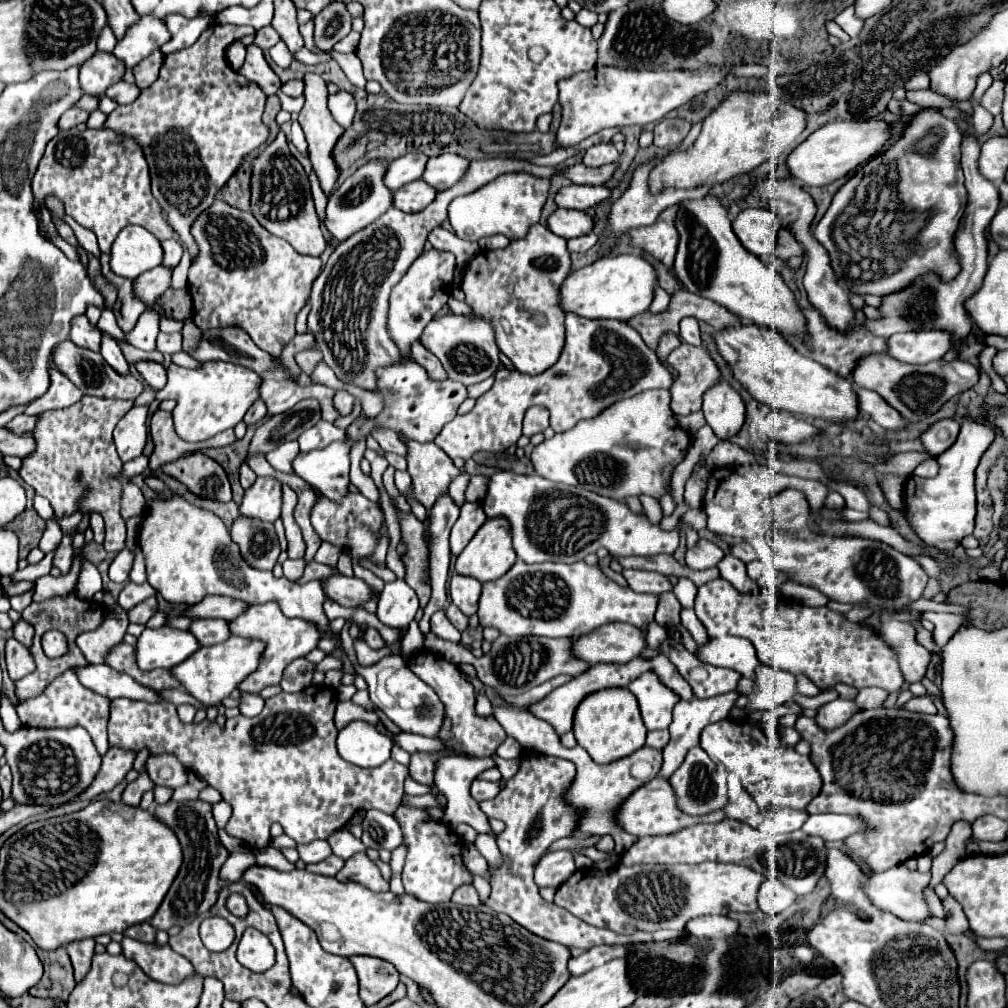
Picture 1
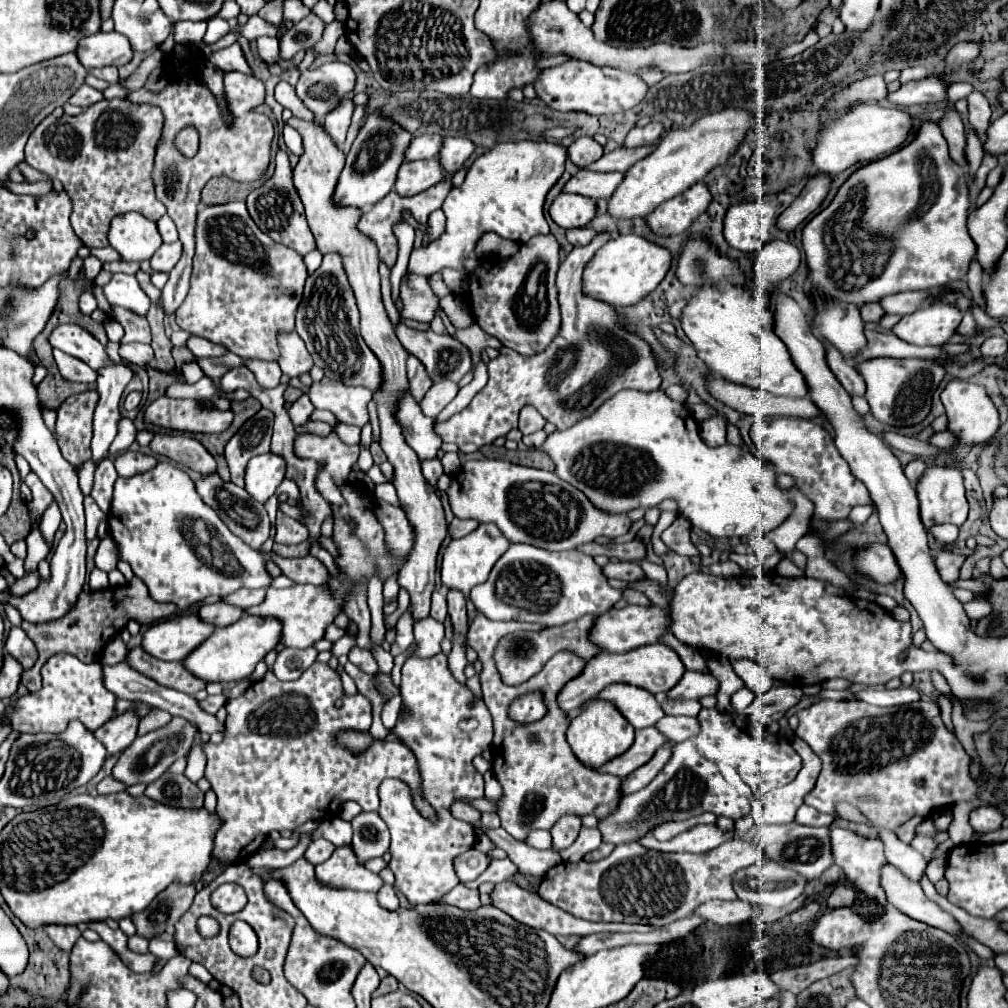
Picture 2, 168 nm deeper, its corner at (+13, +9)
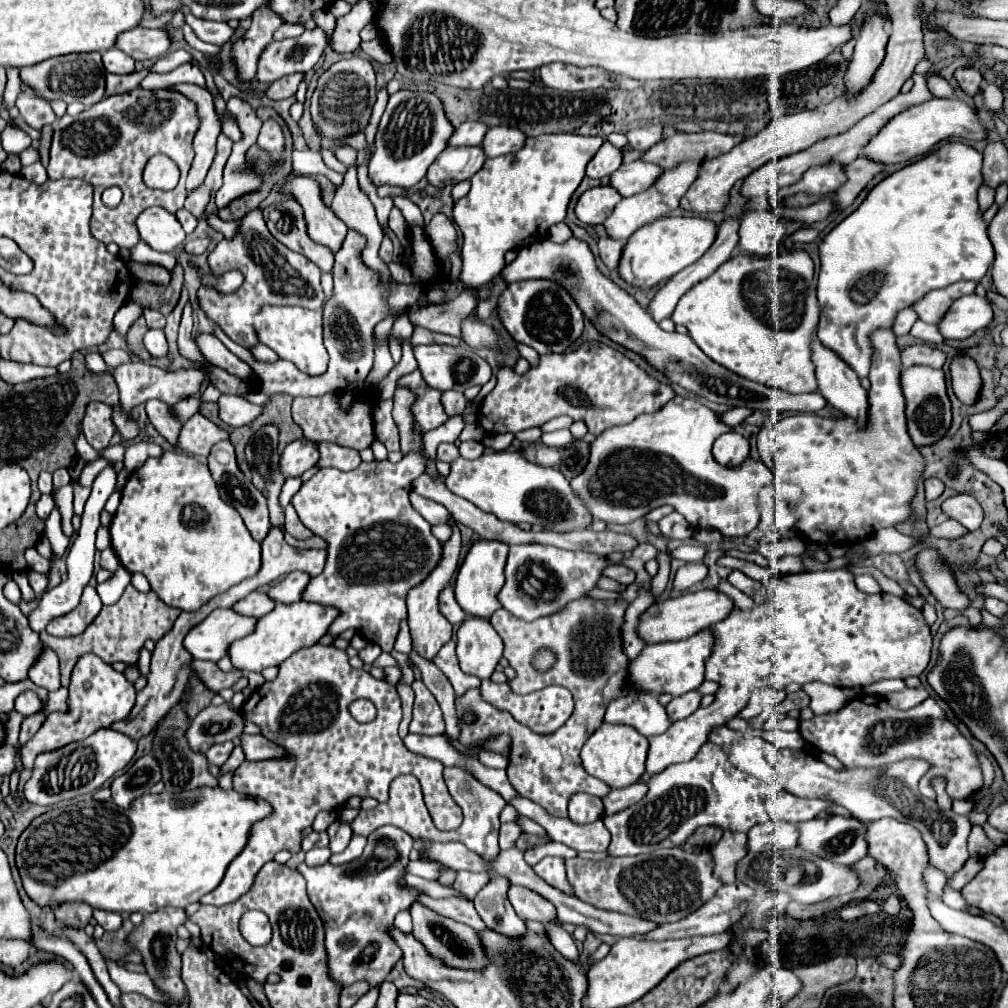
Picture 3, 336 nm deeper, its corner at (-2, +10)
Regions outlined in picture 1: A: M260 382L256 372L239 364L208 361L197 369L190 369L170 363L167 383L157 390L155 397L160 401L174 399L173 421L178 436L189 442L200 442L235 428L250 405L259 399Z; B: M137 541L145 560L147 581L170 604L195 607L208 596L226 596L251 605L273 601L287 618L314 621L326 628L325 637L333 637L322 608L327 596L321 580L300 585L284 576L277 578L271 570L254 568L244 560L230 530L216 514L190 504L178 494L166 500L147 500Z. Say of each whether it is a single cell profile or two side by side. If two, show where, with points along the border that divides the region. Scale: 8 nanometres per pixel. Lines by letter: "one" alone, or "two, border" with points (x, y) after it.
A: one
B: one

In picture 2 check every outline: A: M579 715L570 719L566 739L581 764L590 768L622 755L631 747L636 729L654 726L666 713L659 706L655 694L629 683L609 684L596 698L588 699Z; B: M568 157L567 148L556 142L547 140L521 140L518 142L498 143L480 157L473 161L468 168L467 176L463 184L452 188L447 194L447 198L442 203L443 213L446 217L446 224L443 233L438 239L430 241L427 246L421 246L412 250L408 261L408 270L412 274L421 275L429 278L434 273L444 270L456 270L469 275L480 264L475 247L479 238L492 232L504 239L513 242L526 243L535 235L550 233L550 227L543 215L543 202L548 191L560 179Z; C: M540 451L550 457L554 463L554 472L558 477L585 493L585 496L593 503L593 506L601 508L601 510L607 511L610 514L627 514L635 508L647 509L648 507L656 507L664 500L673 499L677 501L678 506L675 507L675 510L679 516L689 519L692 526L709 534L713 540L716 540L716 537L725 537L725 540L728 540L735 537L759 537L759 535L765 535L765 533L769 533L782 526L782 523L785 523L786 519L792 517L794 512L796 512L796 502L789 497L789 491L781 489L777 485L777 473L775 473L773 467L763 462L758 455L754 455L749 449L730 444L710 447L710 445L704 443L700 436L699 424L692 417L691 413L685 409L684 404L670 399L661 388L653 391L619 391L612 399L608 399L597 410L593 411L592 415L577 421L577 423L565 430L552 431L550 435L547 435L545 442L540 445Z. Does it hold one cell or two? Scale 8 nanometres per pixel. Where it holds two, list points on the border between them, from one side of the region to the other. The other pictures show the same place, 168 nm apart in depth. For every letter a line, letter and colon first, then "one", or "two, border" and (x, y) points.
A: two, border (597, 697), (611, 701), (635, 730)
B: one
C: one

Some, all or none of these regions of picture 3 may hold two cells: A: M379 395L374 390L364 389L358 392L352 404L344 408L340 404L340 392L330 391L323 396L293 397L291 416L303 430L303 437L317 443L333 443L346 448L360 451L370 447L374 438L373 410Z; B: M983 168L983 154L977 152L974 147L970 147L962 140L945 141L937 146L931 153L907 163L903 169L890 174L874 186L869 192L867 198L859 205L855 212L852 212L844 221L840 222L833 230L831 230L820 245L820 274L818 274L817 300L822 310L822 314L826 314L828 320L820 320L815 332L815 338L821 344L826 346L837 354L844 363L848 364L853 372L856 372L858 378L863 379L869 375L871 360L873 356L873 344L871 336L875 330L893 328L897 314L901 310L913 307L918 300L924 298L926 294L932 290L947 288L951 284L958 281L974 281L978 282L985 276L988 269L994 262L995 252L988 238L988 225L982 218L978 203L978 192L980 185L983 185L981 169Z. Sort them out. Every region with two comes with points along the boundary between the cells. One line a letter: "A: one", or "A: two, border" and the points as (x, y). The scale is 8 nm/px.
A: one
B: one

